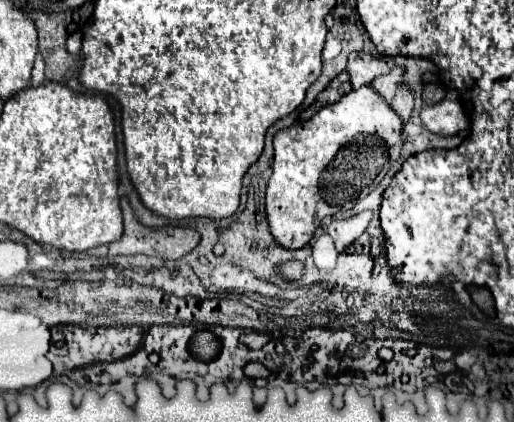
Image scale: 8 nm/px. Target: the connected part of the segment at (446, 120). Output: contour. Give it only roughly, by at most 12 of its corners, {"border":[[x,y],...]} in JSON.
{"border":[[448,96],[420,112],[438,136],[466,138],[470,120],[458,98]]}

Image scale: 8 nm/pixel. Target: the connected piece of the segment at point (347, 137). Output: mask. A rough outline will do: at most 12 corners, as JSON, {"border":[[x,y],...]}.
{"border":[[370,86],[274,136],[266,218],[286,250],[400,158]]}

